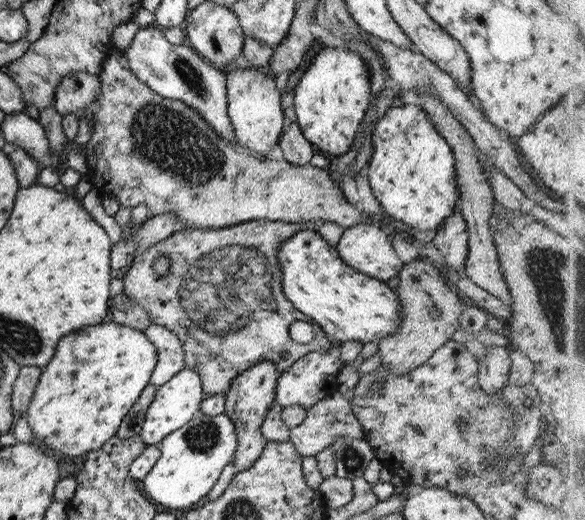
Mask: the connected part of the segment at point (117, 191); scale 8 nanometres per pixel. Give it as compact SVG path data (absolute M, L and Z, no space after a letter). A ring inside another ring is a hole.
M112 47L101 64L99 72L99 91L93 101L89 102L82 111L76 112L76 117L91 118L91 135L88 142L83 147L83 155L87 168L87 177L93 185L96 186L102 198L114 198L118 202L118 206L134 208L144 204L148 210L147 218L160 216L160 214L174 214L178 218L178 222L184 228L192 228L192 230L214 230L233 226L242 222L250 222L250 220L266 219L269 221L281 221L284 223L310 223L320 225L325 221L336 223L336 225L348 229L357 223L365 223L364 214L356 207L350 206L342 194L341 188L338 188L334 181L330 179L328 170L320 170L310 164L293 165L286 161L272 161L266 158L258 158L252 155L248 149L235 149L235 147L227 144L219 137L214 129L208 126L208 123L197 114L197 112L186 106L179 100L162 98L153 90L150 90L146 83L140 82L138 77L130 70L127 58L121 49Z

